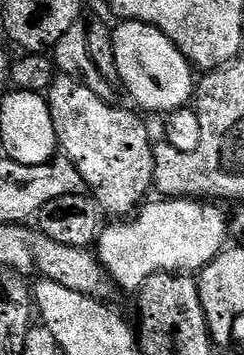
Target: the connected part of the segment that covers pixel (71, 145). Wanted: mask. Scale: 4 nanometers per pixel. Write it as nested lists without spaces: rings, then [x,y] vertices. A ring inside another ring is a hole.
[[[63,75],[52,81],[46,100],[50,119],[54,119],[59,152],[74,163],[101,210],[107,216],[109,213],[112,219],[120,219],[139,210],[149,196],[148,189],[150,193],[154,185],[154,140],[139,117],[141,114],[119,109],[116,103],[102,100],[85,84]]]

